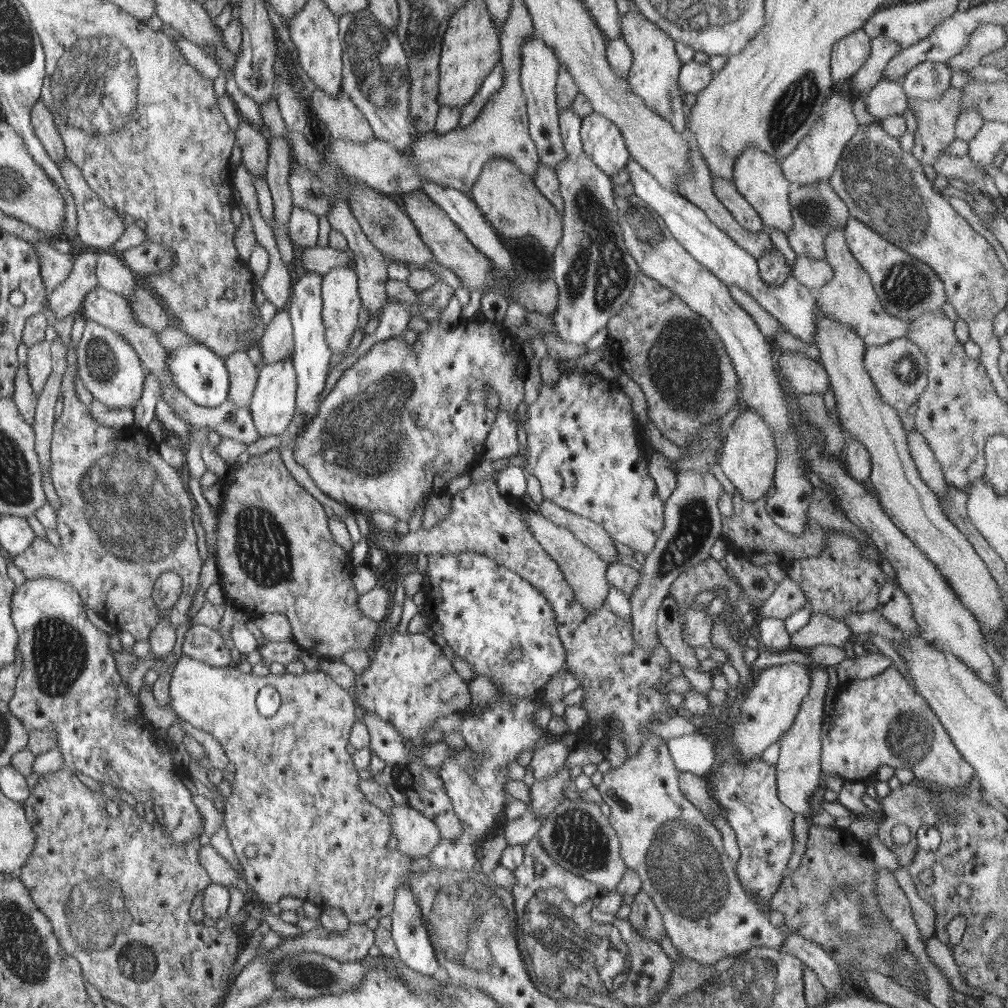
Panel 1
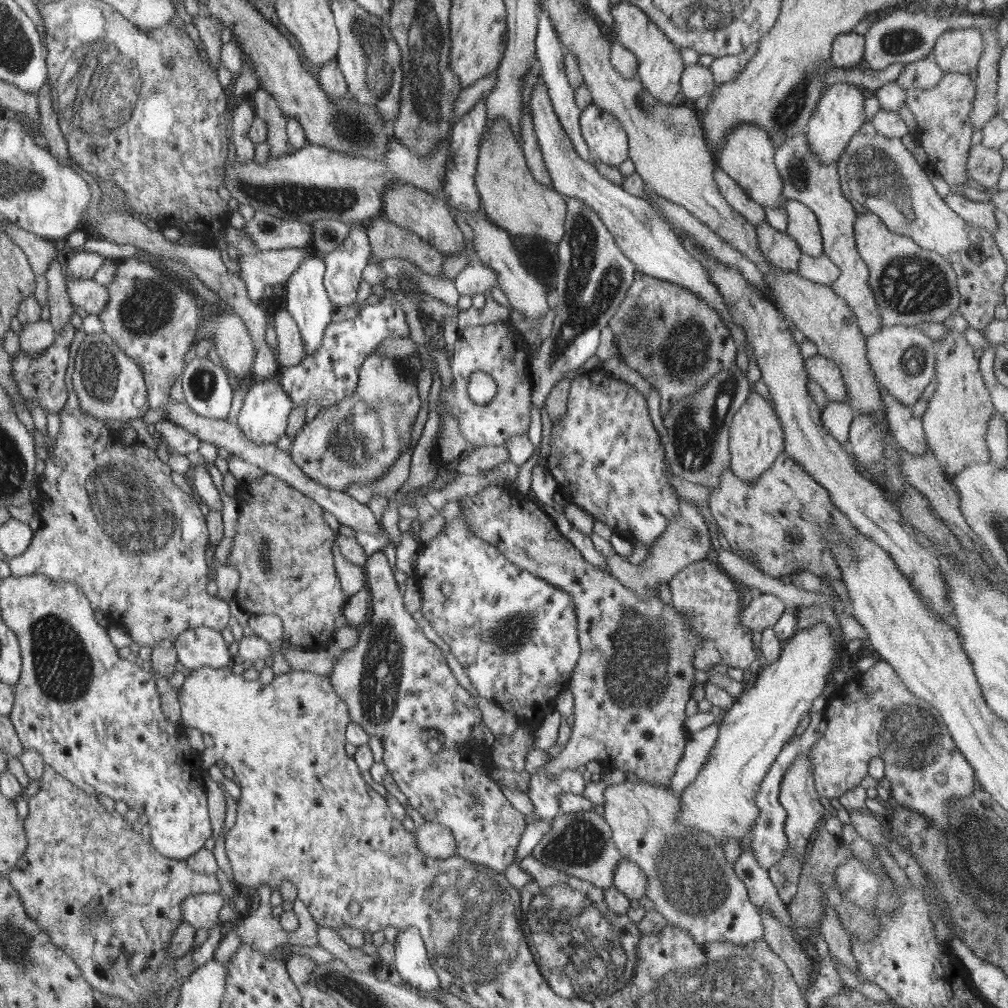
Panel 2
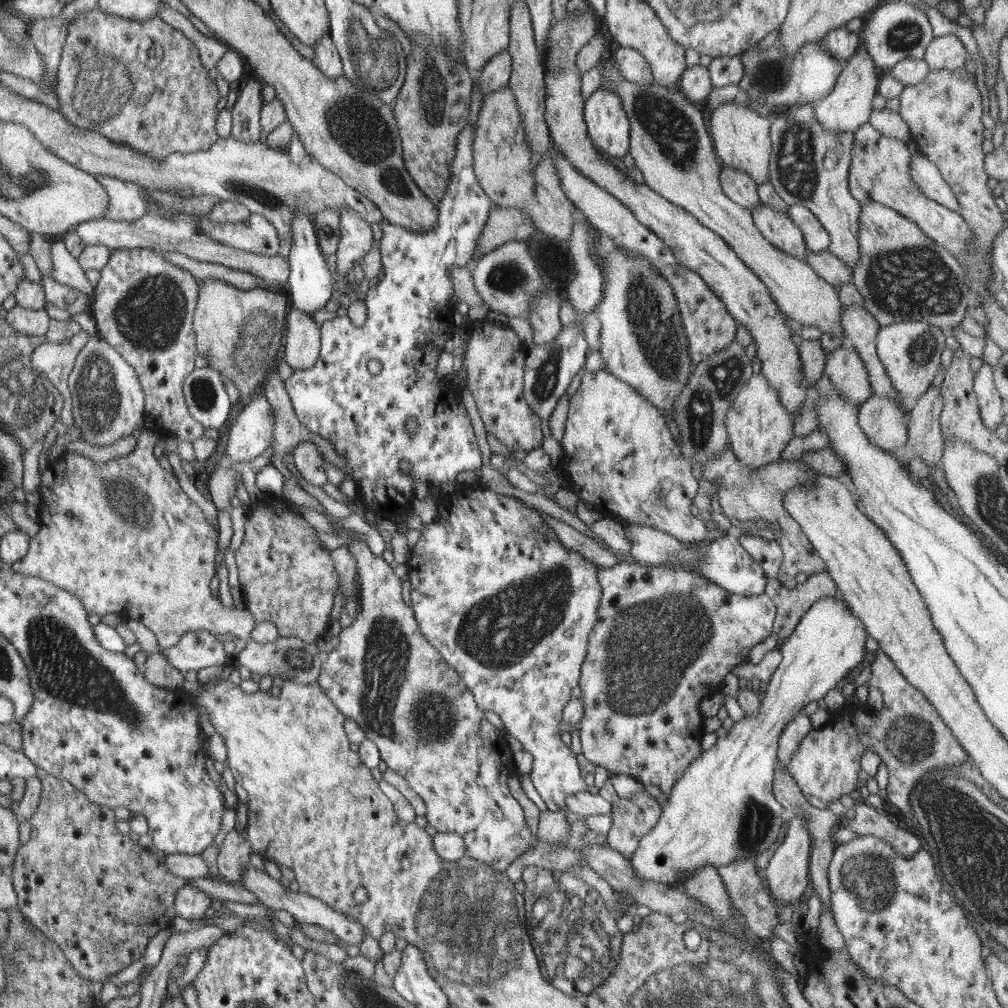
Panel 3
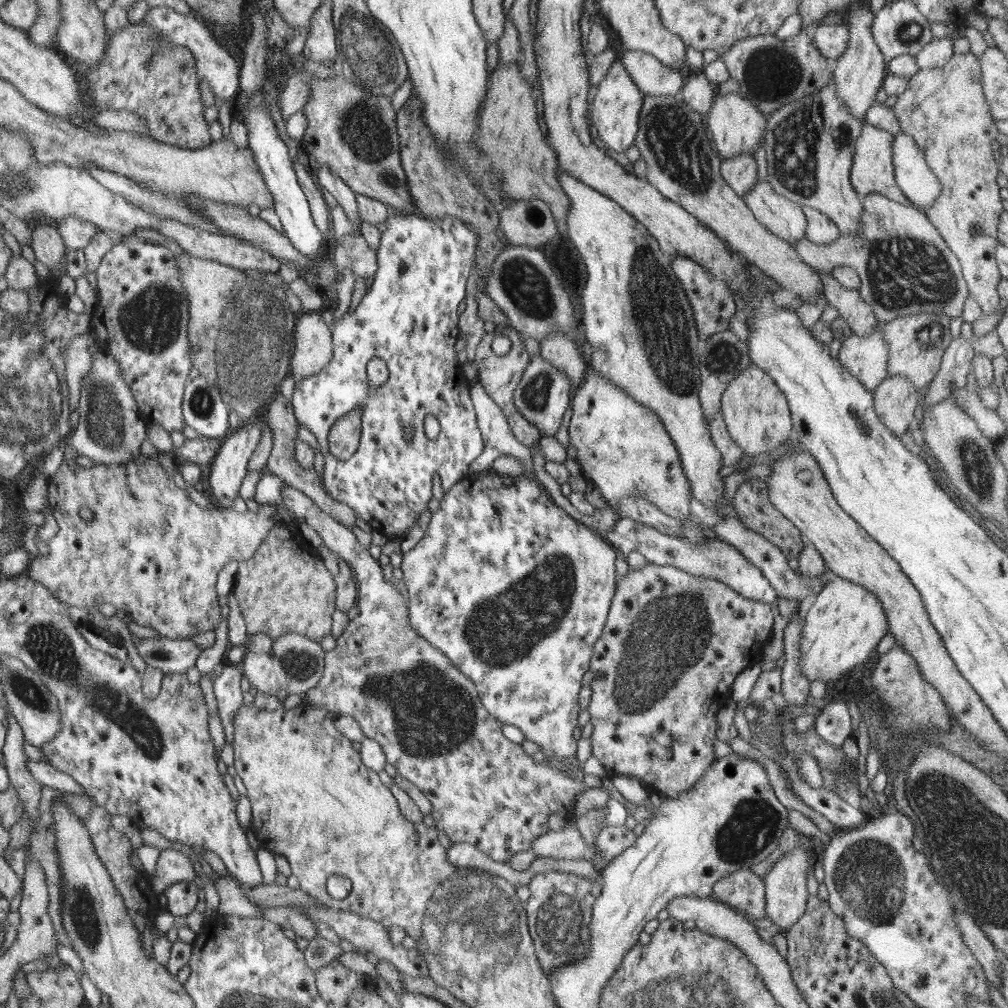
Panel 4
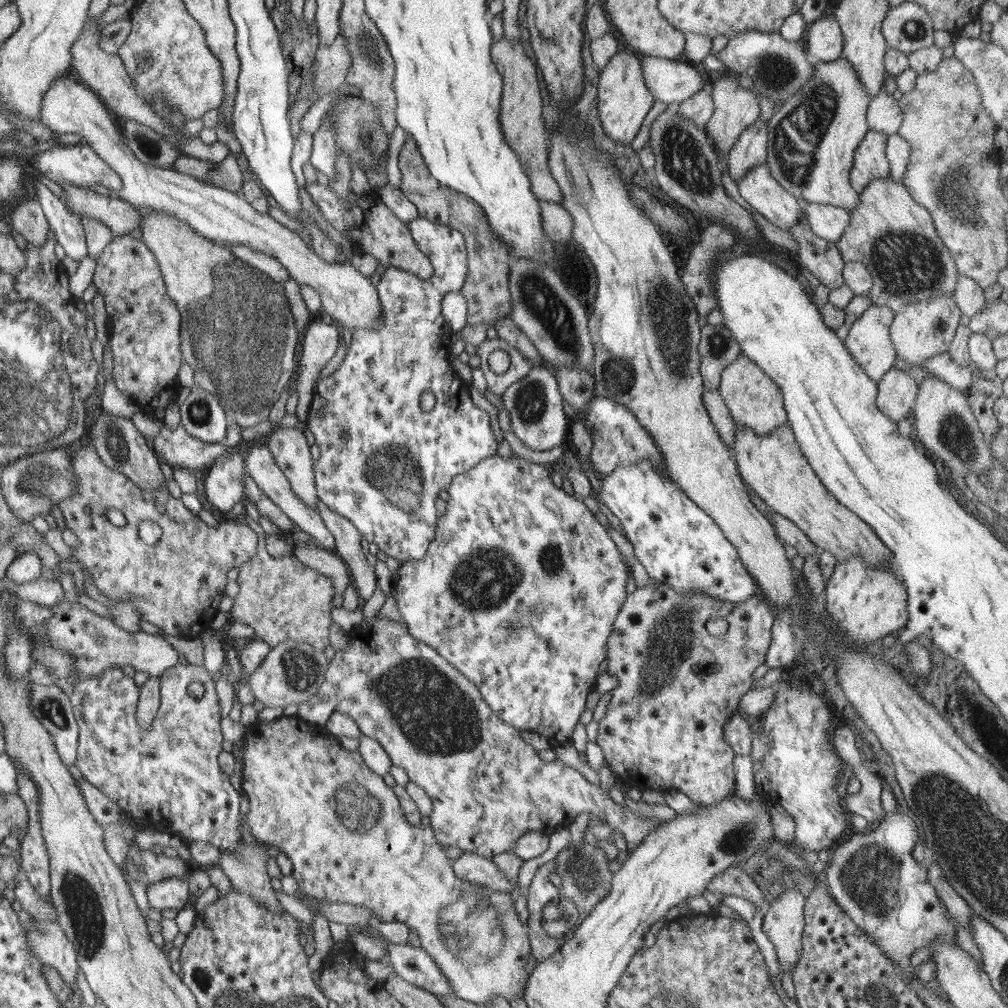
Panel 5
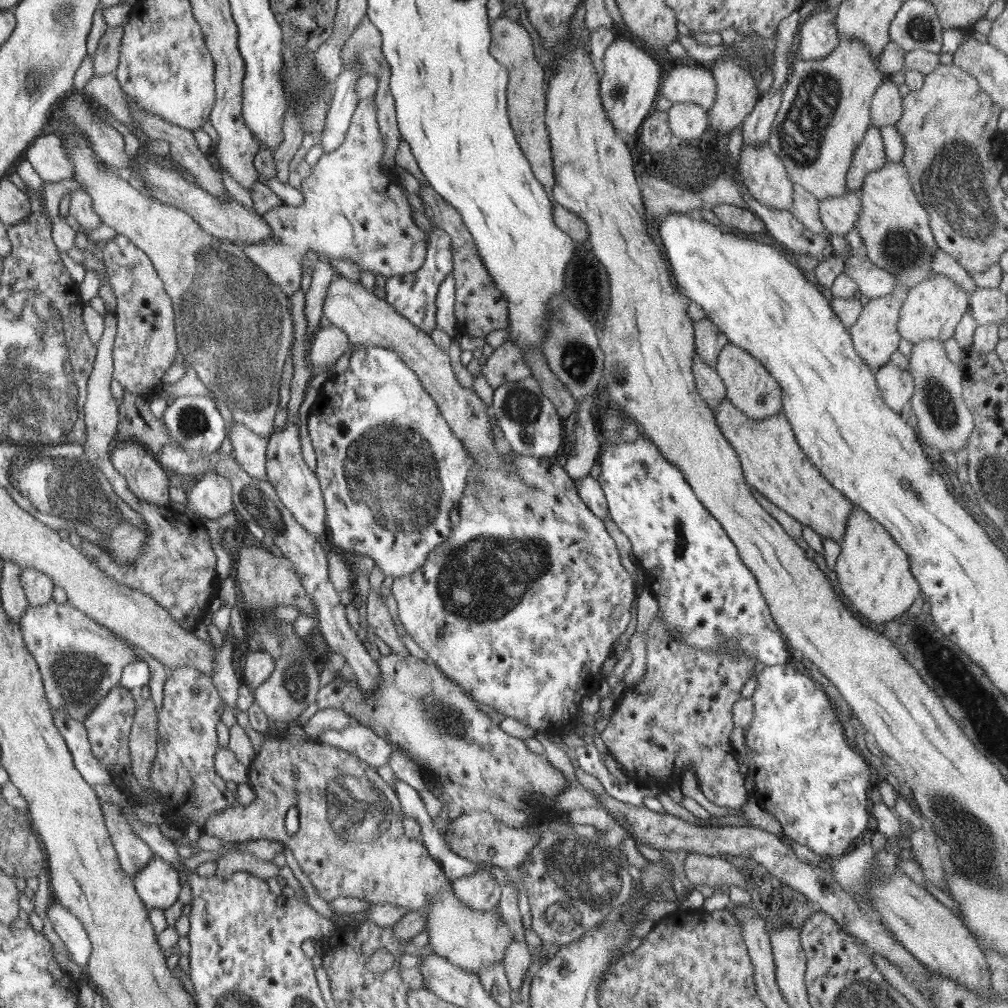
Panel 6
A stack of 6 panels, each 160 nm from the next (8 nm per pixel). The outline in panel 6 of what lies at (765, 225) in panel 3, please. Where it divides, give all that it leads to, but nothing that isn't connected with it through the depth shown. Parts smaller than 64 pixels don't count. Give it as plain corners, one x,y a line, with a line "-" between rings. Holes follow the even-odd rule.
769,141
757,147
748,145
741,148
739,154
739,168
741,181
746,185
753,199
776,210
789,210
793,203
793,182
789,179
786,167
776,152
772,150

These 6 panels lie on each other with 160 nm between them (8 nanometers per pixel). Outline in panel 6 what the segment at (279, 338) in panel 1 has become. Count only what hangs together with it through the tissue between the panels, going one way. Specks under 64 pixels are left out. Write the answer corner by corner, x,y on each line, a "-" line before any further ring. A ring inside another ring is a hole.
332,324
328,328
320,327
309,344
312,367
332,367
346,350
348,350
348,336
344,330

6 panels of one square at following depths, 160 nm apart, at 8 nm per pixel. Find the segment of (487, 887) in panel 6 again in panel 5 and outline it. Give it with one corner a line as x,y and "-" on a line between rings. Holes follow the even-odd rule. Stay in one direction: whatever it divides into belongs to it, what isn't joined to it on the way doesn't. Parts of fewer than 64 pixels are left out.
464,852
453,864
456,876
465,882
493,888
492,892
508,893
514,889
504,873
488,858

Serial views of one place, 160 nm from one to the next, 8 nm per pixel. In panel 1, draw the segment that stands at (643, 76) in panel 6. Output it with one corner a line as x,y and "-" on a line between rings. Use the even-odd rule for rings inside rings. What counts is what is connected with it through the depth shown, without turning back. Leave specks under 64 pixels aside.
592,111
581,119
584,152
609,177
627,166
629,152
620,129
611,120

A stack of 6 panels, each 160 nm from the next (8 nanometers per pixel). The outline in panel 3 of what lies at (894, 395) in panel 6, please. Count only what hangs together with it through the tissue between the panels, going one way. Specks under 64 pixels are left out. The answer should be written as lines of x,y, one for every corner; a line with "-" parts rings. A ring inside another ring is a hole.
873,394
859,407
859,425
874,446
897,452
908,439
907,415
894,397

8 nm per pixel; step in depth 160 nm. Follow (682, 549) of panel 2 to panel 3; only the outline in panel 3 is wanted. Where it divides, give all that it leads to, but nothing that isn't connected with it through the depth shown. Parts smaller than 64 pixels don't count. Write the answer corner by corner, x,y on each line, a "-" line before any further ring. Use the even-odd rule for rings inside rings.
538,510
538,514
547,522
560,537
566,547
583,554
589,561
604,569
611,568
620,561
618,555
609,551
603,544
598,544
594,539
584,535
574,527
558,521
558,519

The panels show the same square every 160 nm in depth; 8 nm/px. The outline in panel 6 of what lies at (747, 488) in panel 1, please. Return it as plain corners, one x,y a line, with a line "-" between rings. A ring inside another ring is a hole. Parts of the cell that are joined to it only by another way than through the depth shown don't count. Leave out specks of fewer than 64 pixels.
728,344
720,351
716,371
725,384
726,398
736,405
746,416
762,420
783,410
783,390
780,384
765,370
760,361
744,349

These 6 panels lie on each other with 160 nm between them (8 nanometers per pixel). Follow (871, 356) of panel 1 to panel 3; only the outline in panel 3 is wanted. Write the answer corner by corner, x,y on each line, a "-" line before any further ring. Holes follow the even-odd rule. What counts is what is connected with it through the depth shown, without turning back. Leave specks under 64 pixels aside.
900,322
879,329
876,349
886,375
895,390
909,401
918,400
940,371
940,354
945,348
947,331
928,322

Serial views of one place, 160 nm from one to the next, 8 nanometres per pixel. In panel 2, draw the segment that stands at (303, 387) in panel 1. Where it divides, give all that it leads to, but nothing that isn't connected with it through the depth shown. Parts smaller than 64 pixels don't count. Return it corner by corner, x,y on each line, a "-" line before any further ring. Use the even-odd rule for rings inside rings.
323,256
306,257
300,266
288,277
286,283
286,306
288,313
295,318
299,331
303,336
306,358
311,357
324,344
324,332
335,321
335,306
331,301
326,284
327,265

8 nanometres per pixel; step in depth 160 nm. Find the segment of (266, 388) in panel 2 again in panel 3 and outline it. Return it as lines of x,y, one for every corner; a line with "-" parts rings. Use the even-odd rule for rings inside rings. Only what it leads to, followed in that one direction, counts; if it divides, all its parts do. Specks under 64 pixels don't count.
263,393
244,407
231,424
228,442
225,442
226,460
252,462
272,446
274,410

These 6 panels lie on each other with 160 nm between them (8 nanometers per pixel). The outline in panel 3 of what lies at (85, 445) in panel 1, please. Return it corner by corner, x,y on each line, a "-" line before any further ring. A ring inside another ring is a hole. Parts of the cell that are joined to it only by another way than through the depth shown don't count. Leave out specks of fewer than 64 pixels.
82,330
72,340
62,344
56,344
56,342
43,343
31,355
33,370
48,376
48,381
56,385
60,392
63,392
64,410
63,419
61,420
62,426
60,427
63,431
65,430
64,428
74,425
75,422
68,380
74,369
77,356
84,349
90,338
-
144,427
141,430
141,433
136,448
120,459
113,459
106,463
96,463
92,462
92,460
88,460
88,458
84,458
83,455
66,453
58,459
49,462
39,485
39,496
42,498
39,506
39,523
41,529
35,537
31,538
30,550
27,551
24,558
19,562
13,563
8,568
14,572
35,576
42,581
50,582
51,584
58,586
58,588
62,588
75,594
78,597
78,600
84,605
84,608
88,609
88,612
92,612
92,614
98,614
100,617
105,614
117,614
124,621
135,619
138,620
138,622
142,622
144,626
147,626
156,635
159,644
158,648
165,649
173,647
179,642
179,639
182,638
183,635
186,635
187,632
190,631
208,631
214,635
226,634
228,636
234,634
238,639
250,640
251,632
253,631
253,628
255,628
256,623
254,617
246,608
243,608
240,605
228,608
222,606
220,600
214,598
212,592
210,592
210,580
214,578
214,566
216,566
216,564
214,564
214,556
216,556
218,532
212,528
212,524
208,522
208,518
204,516
204,512
200,510
200,506
194,504
194,502
180,490
178,479
174,478
170,472
166,472
166,470
158,464
156,456
152,454
152,452
154,452
154,446
156,446
158,440
160,440
157,431
152,428
-
120,482
132,486
134,490
140,490
140,494
144,496
144,500
152,504
152,514
150,514
150,518
148,518
148,526
146,526
146,528
144,528
144,526
138,526
138,524
136,524
136,526
134,526
134,524
128,526
128,522
124,520
124,516
122,516
122,514
116,510
116,506
112,506
112,502
108,500
108,494
110,494
110,488
108,488
108,486
110,486
110,484
120,484
-
240,609
244,611
244,614
236,614

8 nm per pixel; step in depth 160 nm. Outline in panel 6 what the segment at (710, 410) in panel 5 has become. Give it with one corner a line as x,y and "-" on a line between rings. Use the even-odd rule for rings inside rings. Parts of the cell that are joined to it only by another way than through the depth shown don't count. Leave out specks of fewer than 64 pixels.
696,350
693,362
692,373
694,373
697,391
700,393
701,398
706,401
706,404
715,412
717,404
720,404
722,399
726,399
725,384
714,368
704,364
702,357

